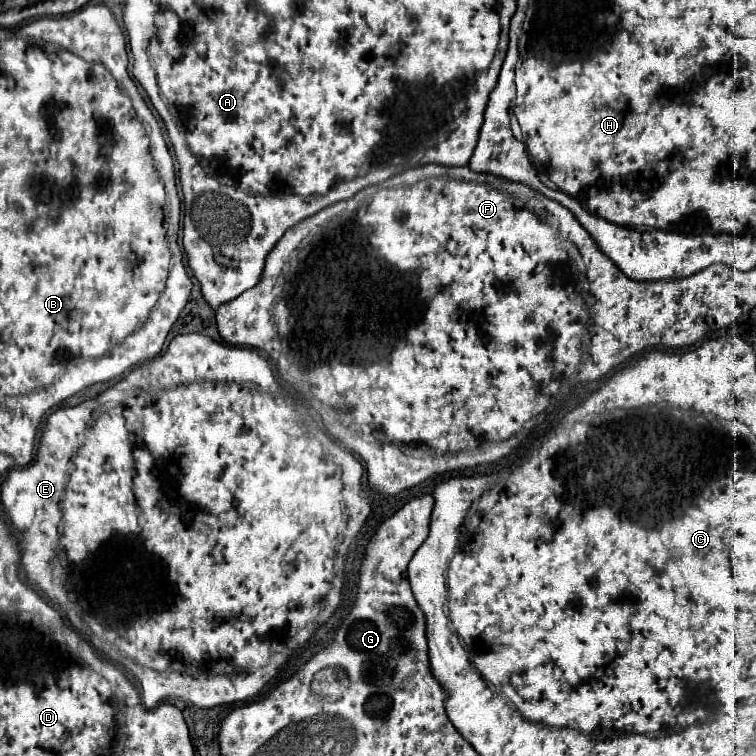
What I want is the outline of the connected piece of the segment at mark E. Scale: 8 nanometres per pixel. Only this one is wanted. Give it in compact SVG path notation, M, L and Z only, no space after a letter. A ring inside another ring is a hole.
M204 334L176 336L176 338L172 338L168 350L162 356L158 356L150 364L144 364L142 368L134 370L126 378L122 382L118 382L116 386L112 386L108 392L104 392L96 400L82 402L74 408L58 408L48 418L48 424L42 432L36 460L26 468L12 470L8 474L8 478L4 480L2 504L8 514L9 522L12 522L14 530L20 538L22 564L28 572L30 582L36 584L65 614L67 619L70 619L68 621L71 627L82 636L86 636L96 646L98 652L108 654L111 661L134 676L140 692L142 692L142 702L146 708L154 708L162 700L172 700L172 698L180 698L198 708L204 708L204 686L212 686L212 682L208 682L208 678L204 678L204 672L210 668L202 668L202 666L208 666L214 662L224 662L224 660L230 660L244 674L230 674L230 676L226 676L228 684L216 684L216 686L212 686L212 690L232 690L232 694L236 694L236 698L232 698L232 702L242 702L242 700L258 694L260 688L268 682L264 678L264 672L256 672L256 674L248 674L248 672L264 668L268 664L270 656L276 652L276 644L282 644L290 634L294 636L298 630L312 624L316 620L316 616L320 614L322 596L328 592L332 578L334 578L332 566L334 566L334 556L336 556L338 530L342 524L342 494L344 494L344 502L346 502L348 526L344 532L344 542L338 546L338 564L336 564L338 568L342 566L340 562L344 562L344 558L346 558L350 542L356 538L358 530L362 528L362 524L366 522L366 518L370 514L370 504L364 498L360 481L364 472L363 466L354 458L352 452L342 448L336 440L324 438L324 454L332 454L332 460L342 468L342 478L344 478L344 492L342 492L342 482L336 472L336 464L322 454L320 442L314 440L314 438L318 438L316 436L318 424L314 422L314 418L308 412L304 412L306 408L292 402L282 392L280 384L276 386L276 388L280 388L278 392L276 390L264 392L264 390L256 388L256 386L264 386L264 358L254 350L232 348L232 346L214 342L210 336L204 336ZM196 378L212 380L212 382L198 384L198 382L194 382ZM184 380L192 382L192 384L180 386ZM58 538L60 538L62 546L58 544ZM124 572L126 572L126 580L118 580L118 576L120 574L124 576Z

